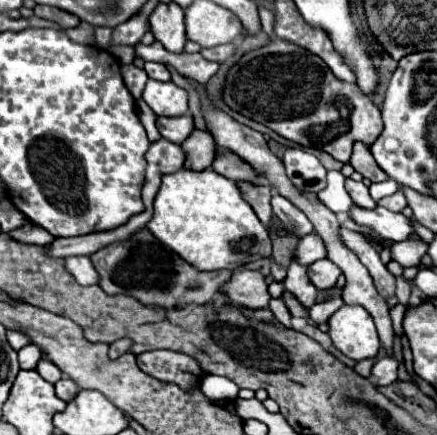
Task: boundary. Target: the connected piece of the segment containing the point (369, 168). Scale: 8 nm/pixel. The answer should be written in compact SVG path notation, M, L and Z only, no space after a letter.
M356 144L354 152L352 152L352 160L350 160L352 168L356 172L360 172L364 178L368 178L370 182L384 182L388 176L382 172L382 168L378 168L378 164L374 164L374 156L370 156L370 150L364 144Z

